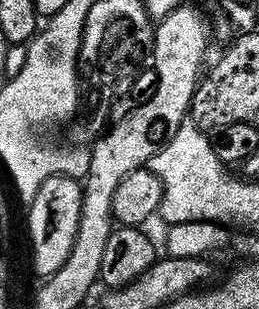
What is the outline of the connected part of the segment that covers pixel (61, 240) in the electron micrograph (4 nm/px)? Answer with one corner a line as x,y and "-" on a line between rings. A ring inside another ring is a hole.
47,177
28,204
28,237
32,240
32,269
40,279
53,277
66,263
78,235
78,215
82,211
81,182
74,177

